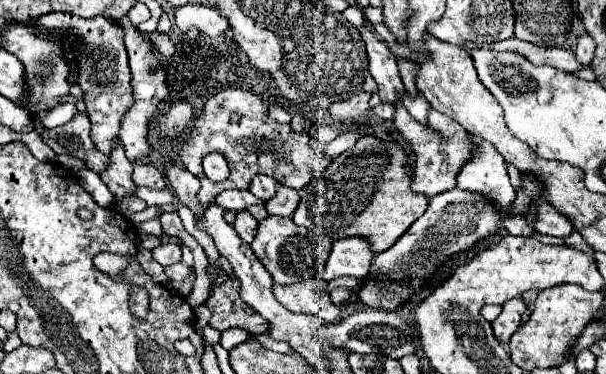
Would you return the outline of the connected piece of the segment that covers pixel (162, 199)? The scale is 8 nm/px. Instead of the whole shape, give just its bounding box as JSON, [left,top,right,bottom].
[136,186,174,206]

